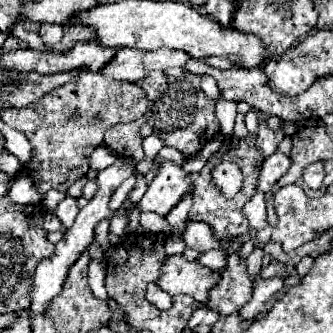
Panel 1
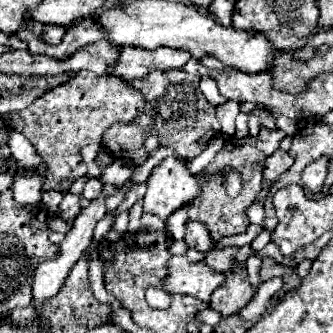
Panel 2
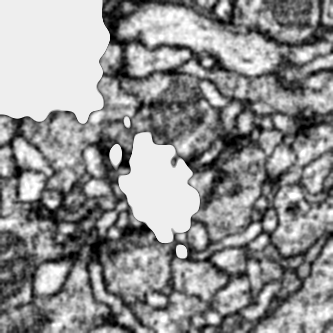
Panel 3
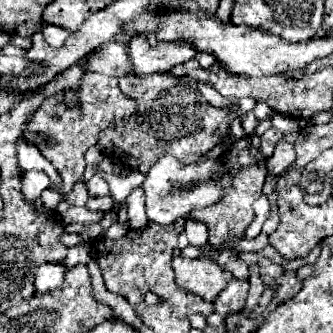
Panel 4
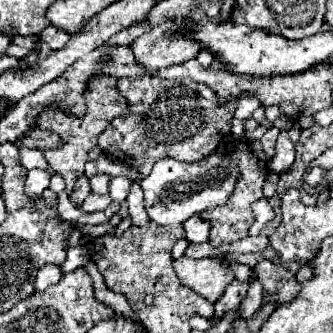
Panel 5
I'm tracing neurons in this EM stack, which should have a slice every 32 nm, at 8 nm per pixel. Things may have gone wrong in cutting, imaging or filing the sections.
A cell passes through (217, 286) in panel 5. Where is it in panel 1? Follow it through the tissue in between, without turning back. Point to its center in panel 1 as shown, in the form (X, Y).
(180, 276)

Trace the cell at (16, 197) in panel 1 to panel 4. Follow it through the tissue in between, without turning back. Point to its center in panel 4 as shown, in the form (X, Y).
(34, 182)

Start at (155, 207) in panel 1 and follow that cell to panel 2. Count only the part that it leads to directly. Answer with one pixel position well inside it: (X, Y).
(170, 188)

